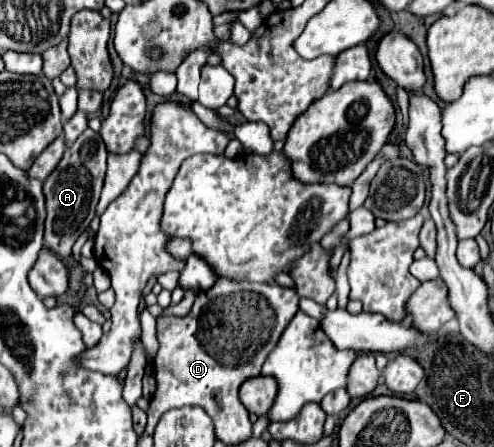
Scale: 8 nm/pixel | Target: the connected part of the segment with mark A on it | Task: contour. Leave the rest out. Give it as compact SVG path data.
M86 129L64 153L50 177L44 179L42 191L46 197L46 221L44 221L44 249L50 249L62 261L72 253L72 247L86 225L94 219L94 209L100 199L102 183L106 175L106 145L100 133Z

